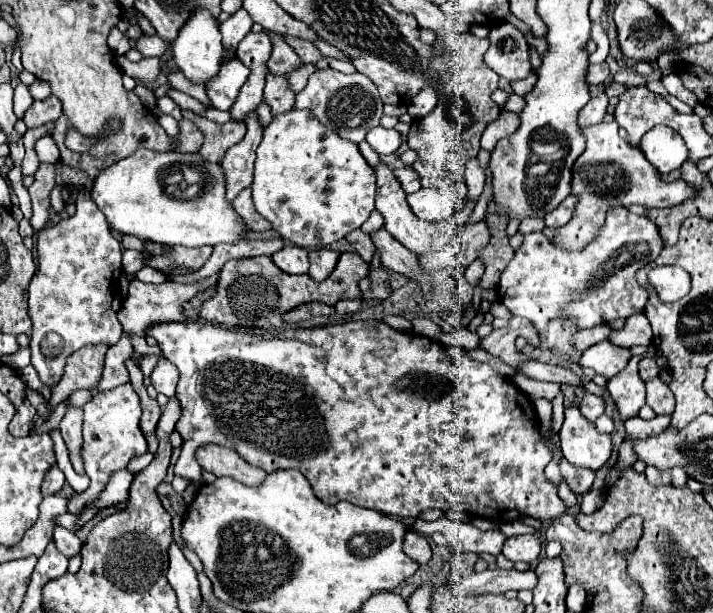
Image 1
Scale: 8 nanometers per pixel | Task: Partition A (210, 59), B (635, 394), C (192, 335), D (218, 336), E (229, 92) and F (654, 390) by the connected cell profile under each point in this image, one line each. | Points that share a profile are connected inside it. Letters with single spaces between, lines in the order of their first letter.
A
B
C D
E
F

